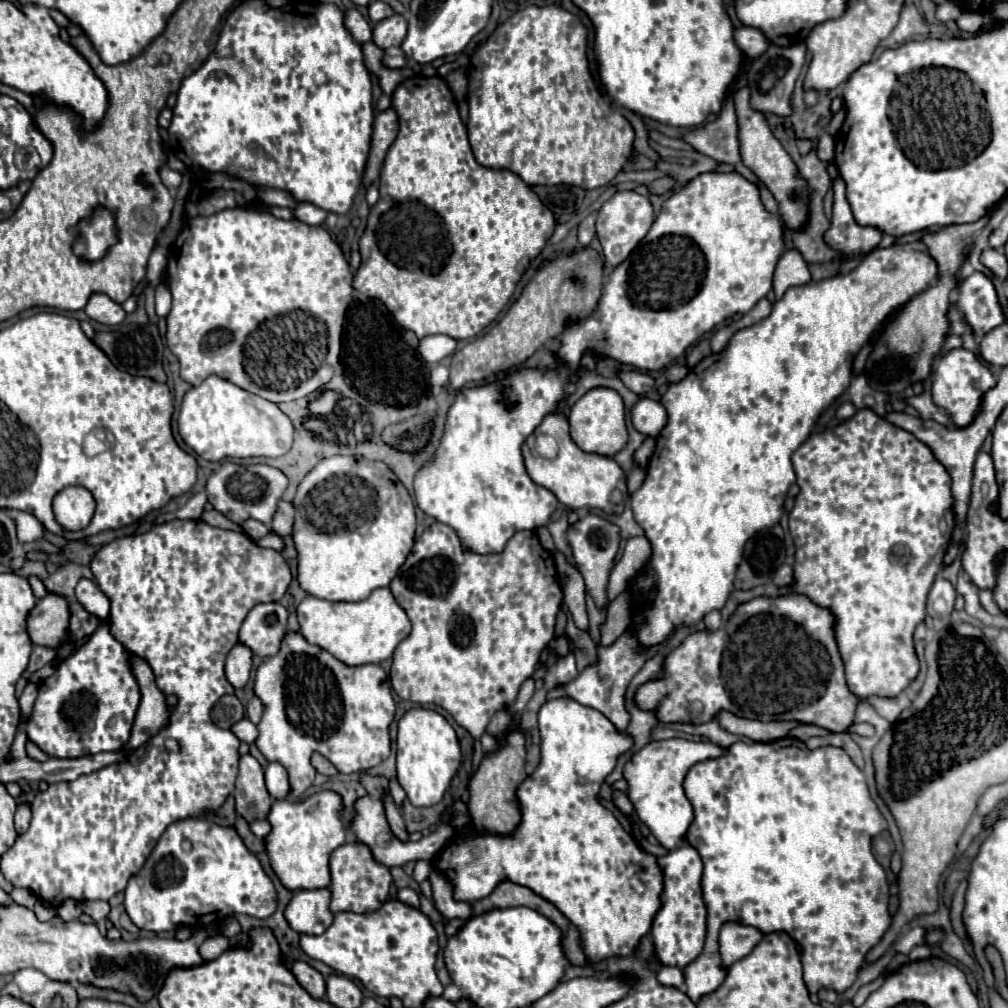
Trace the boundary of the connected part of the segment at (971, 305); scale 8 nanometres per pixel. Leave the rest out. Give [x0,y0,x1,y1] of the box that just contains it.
[956,272,1006,336]

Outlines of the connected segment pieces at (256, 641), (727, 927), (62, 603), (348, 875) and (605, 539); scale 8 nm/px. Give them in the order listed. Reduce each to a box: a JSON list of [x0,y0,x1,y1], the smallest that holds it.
[[240,602,288,658],[718,922,762,970],[26,594,70,648],[330,842,392,914],[568,514,620,608]]

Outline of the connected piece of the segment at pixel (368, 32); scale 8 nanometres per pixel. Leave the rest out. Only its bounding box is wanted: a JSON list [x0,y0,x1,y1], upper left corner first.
[346,10,372,44]

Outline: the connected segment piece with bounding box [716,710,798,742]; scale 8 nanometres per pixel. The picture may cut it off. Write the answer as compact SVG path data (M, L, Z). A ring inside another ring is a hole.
M720 710L716 716L718 724L738 736L746 736L754 742L770 742L770 740L778 740L784 738L794 726L794 722L760 722L760 720L748 720L748 718L740 718L734 716L726 710Z

